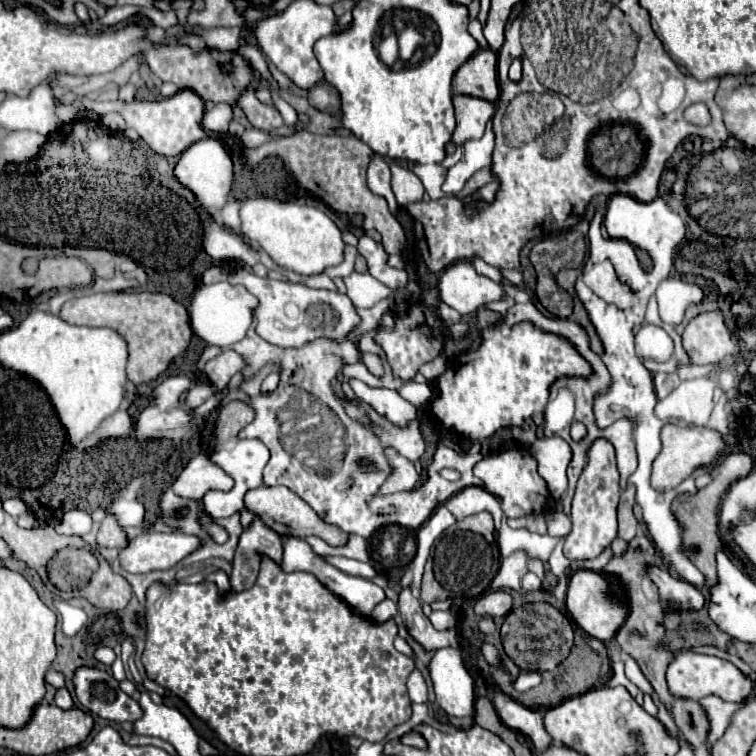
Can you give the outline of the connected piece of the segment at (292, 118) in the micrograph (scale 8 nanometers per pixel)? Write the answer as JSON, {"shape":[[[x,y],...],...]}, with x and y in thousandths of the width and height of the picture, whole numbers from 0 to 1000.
{"shape":[[[356,116],[356,119],[358,119],[358,127],[361,127],[361,135],[364,135],[364,143],[372,148],[377,164],[390,164],[390,161],[393,161],[393,148],[390,148],[382,138],[377,138],[361,116]]]}

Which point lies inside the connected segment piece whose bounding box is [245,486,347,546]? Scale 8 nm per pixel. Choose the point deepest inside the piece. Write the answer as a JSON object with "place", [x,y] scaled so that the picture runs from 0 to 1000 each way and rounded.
{"place":[373,675]}

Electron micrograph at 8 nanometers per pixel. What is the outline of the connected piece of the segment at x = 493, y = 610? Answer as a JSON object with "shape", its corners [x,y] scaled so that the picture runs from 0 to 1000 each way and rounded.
{"shape":[[[647,783],[628,799],[631,812],[671,812],[676,807],[676,786],[671,783]]]}

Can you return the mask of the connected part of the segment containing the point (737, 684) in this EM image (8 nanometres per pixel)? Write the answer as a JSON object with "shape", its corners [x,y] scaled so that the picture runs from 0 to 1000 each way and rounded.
{"shape":[[[901,860],[893,865],[893,870],[882,881],[882,907],[893,923],[911,923],[911,926],[927,926],[933,921],[954,921],[956,926],[967,929],[983,929],[993,913],[996,905],[991,897],[983,894],[983,889],[970,881],[964,873],[954,873],[948,868],[922,865],[914,860]]]}

